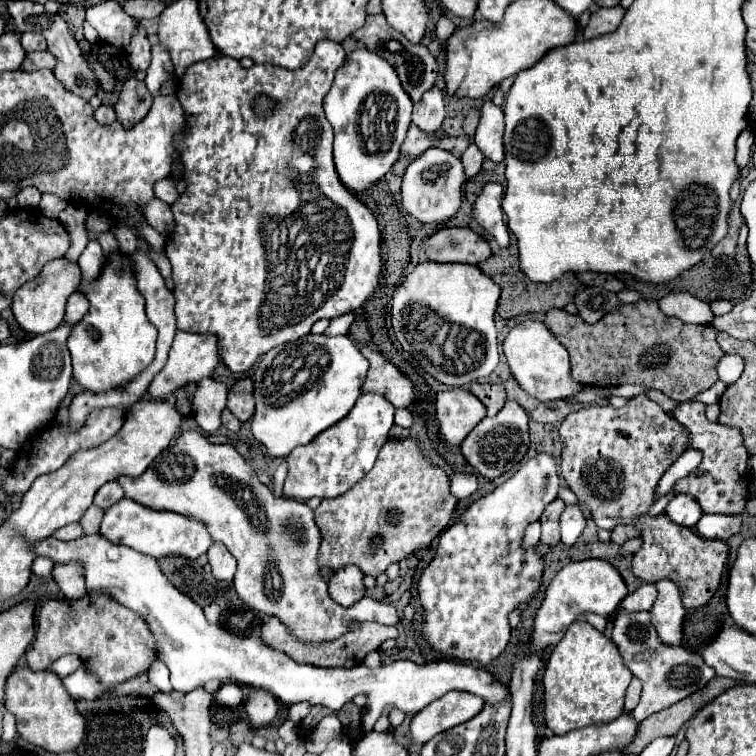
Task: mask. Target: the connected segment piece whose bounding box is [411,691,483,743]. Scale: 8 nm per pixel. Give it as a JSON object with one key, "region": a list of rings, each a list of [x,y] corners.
{"region":[[[449,691],[429,703],[411,721],[411,741],[427,743],[433,735],[443,733],[459,723],[469,721],[481,711],[481,697],[467,691]]]}

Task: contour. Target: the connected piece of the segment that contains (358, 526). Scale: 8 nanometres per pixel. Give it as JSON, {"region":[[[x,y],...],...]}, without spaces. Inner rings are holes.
{"region":[[[389,439],[379,451],[373,469],[361,481],[357,481],[347,493],[339,497],[323,499],[321,505],[315,509],[315,521],[323,535],[319,549],[319,565],[323,569],[335,571],[343,565],[353,563],[361,567],[365,575],[379,577],[391,563],[397,563],[409,557],[413,551],[427,547],[449,525],[455,505],[457,499],[449,493],[449,479],[445,471],[441,467],[435,467],[421,453],[419,443],[413,439]]]}

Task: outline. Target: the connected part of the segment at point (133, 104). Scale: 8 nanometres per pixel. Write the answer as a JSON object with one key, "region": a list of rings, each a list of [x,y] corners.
{"region":[[[137,79],[125,81],[125,85],[119,93],[119,101],[115,103],[117,121],[125,129],[131,129],[149,113],[151,101],[153,101],[153,97],[143,81],[137,81]]]}

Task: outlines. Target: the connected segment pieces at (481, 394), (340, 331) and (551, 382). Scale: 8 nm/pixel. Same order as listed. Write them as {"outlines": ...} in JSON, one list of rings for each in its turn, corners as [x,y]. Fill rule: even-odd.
{"outlines":[[[[471,383],[469,391],[487,407],[487,415],[493,417],[501,411],[503,403],[507,401],[505,389],[501,383]]],[[[349,311],[349,313],[345,313],[345,315],[337,317],[337,319],[333,319],[331,325],[327,327],[325,335],[345,335],[349,331],[353,319],[355,319],[355,313],[353,311]]],[[[527,319],[527,321],[515,325],[503,341],[503,353],[507,357],[511,375],[521,385],[521,389],[525,389],[529,395],[533,395],[535,399],[539,399],[543,403],[567,399],[567,397],[573,397],[587,389],[583,383],[577,383],[571,377],[571,363],[569,363],[567,349],[539,321]]]]}

